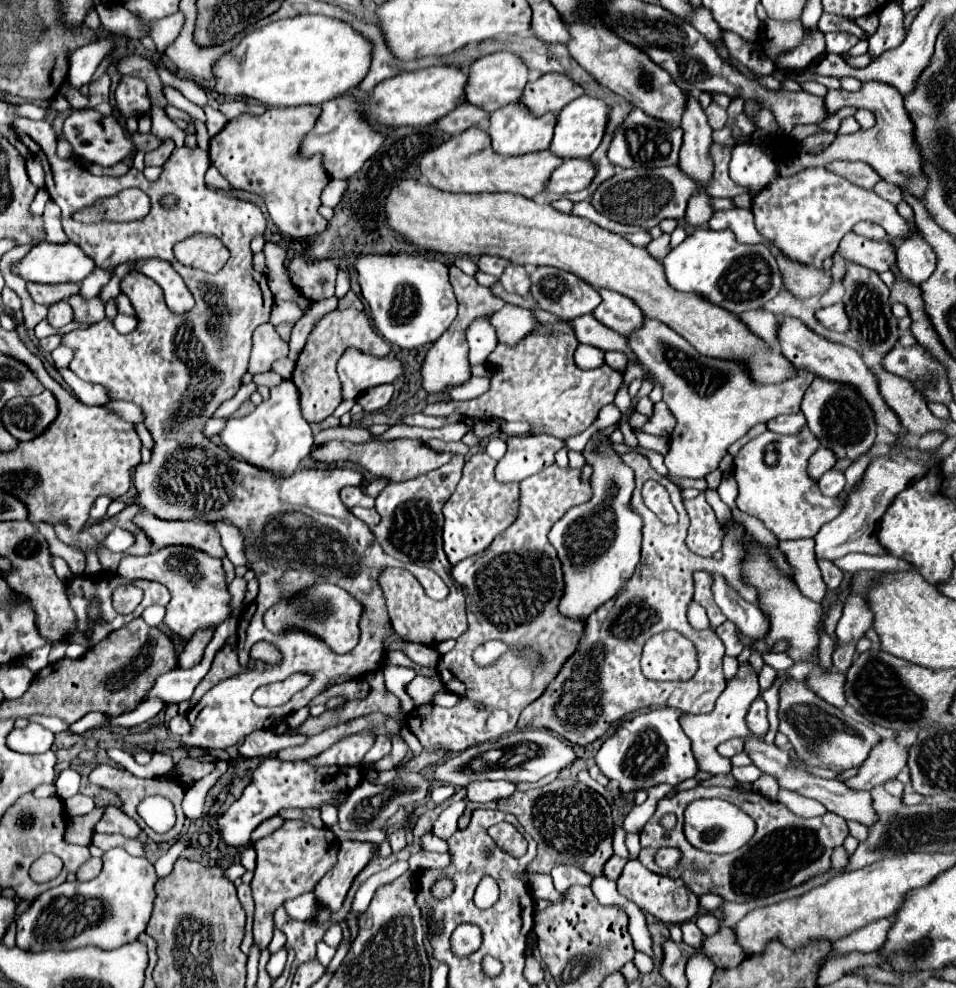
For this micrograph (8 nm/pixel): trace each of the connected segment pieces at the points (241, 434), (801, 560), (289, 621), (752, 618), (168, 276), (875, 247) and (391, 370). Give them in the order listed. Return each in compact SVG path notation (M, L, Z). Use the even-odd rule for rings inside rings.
M288 379L282 385L270 389L270 399L262 401L248 417L242 419L230 419L226 427L220 431L224 447L239 459L270 471L280 477L290 477L300 461L310 455L314 449L314 439L312 439L312 429L308 421L304 421L300 413L300 403L298 403L298 393L294 383Z
M800 539L800 541L780 541L778 547L788 565L792 567L792 575L800 591L810 597L812 601L822 601L826 595L826 585L820 577L820 569L816 565L814 545L812 539Z
M316 585L316 589L308 589L308 593L300 593L292 601L280 601L268 613L264 615L264 623L272 633L282 633L290 627L308 629L310 633L316 633L322 637L332 651L336 653L348 653L358 643L358 621L360 621L360 605L354 597L350 597L344 589L336 585Z
M714 573L714 599L720 611L728 621L732 621L742 635L750 639L766 639L770 633L770 621L760 613L760 609L754 603L744 601L740 595L736 595L734 589L726 585L726 581Z
M148 259L148 261L140 261L136 265L136 269L144 271L144 275L152 277L164 289L166 305L168 305L168 309L172 309L172 313L180 315L194 307L192 293L188 291L182 277L172 269L172 265L168 261Z
M848 231L840 241L840 255L876 273L884 273L896 265L896 249L892 249L888 241L870 241L854 231Z
M348 349L344 357L338 361L338 377L342 383L342 399L354 401L362 391L382 385L394 383L394 379L402 373L402 363L396 357L372 357L364 355L356 349Z

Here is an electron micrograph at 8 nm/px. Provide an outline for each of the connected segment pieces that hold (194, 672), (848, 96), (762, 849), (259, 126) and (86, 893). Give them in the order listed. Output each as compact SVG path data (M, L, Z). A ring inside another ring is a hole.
M232 615L220 625L220 629L216 629L212 641L205 648L202 661L196 667L192 667L192 669L172 669L172 671L160 675L154 681L154 685L148 689L148 695L144 697L144 701L152 699L152 697L160 697L164 703L190 701L190 697L194 693L194 687L208 673L216 651L234 633L236 633L236 619Z
M866 81L858 93L848 93L844 89L830 89L825 99L825 107L829 114L834 114L844 107L844 105L856 105L870 109L876 115L876 125L864 133L856 135L844 135L842 139L834 141L830 149L826 149L820 154L811 155L809 153L795 152L788 158L782 158L779 167L779 174L789 177L808 168L826 166L830 159L848 159L848 161L862 161L868 163L884 181L900 187L906 193L912 193L920 201L924 201L926 189L928 189L928 177L922 167L922 157L920 157L920 147L916 145L916 135L914 135L914 123L904 107L904 99L896 89L890 85L880 85L878 81Z
M694 787L688 791L678 791L674 797L664 797L658 801L654 817L644 825L640 833L640 863L648 867L652 873L658 875L670 875L670 877L682 877L684 883L696 893L716 893L726 901L748 901L754 897L764 897L772 895L778 891L784 891L792 885L800 885L808 881L808 877L820 875L830 867L830 855L836 845L844 843L844 837L848 835L846 821L840 819L836 813L826 813L816 819L802 819L796 813L792 813L786 805L778 801L770 801L762 797L760 793L742 793L738 789L726 789L726 787ZM708 797L718 797L732 801L738 809L742 809L746 815L750 815L756 823L756 833L754 837L740 847L734 853L728 855L714 855L714 853L704 853L688 843L682 831L682 813L686 805L694 799L708 799ZM666 813L674 813L678 817L676 827L666 833L660 827L660 817ZM660 847L676 847L682 853L682 859L678 867L674 869L660 869L654 861L656 851Z
M302 105L296 109L266 109L264 115L260 117L236 117L232 121L226 123L226 127L210 139L210 161L212 165L236 187L236 189L244 189L244 191L252 191L260 197L264 197L270 219L274 221L274 225L290 235L290 237L310 237L316 233L322 233L326 229L326 219L320 217L318 207L320 207L320 193L322 189L328 185L330 177L324 173L324 167L320 165L320 157L310 157L310 159L300 159L296 155L298 145L304 137L304 133L308 133L308 129L312 129L312 125L316 123L316 117L320 115L320 107L316 105Z
M110 849L102 855L102 873L86 883L62 883L44 891L24 915L18 917L16 945L24 951L68 951L94 945L114 949L136 941L146 929L152 913L154 883L158 881L154 865L148 859L128 855L124 849Z

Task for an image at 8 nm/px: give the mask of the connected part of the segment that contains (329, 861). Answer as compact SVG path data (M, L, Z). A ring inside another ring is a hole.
M300 819L284 821L284 825L276 829L272 835L254 843L254 849L258 853L258 863L250 885L256 901L254 943L258 945L258 949L266 949L272 939L274 909L280 907L286 899L294 899L302 893L312 891L316 881L320 881L320 877L324 877L324 873L328 873L328 869L332 869L332 865L336 863L338 845L340 841L328 827L316 829Z

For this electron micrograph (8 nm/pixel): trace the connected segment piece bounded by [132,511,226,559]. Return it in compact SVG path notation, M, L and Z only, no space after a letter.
M144 511L138 513L132 521L138 529L146 533L156 551L166 549L170 545L184 545L204 551L216 559L226 557L226 551L220 545L220 535L214 525L202 521L160 521L158 517L150 517Z

